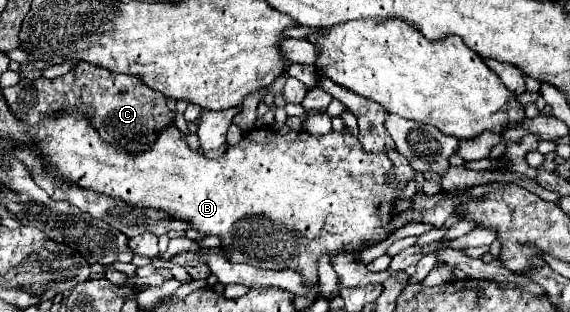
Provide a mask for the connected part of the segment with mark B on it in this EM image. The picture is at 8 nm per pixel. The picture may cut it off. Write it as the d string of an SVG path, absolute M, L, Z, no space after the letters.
M78 108L42 116L38 124L26 120L20 120L20 124L24 128L22 142L44 160L42 168L50 178L112 196L134 208L166 212L200 234L218 236L222 242L220 248L232 264L244 262L268 270L294 270L308 288L318 284L318 258L322 254L330 258L338 254L360 254L364 248L372 248L390 238L392 230L386 226L394 218L406 216L406 212L398 212L402 188L392 188L388 180L392 162L386 154L366 152L350 128L342 132L330 130L324 136L314 136L304 130L280 134L270 128L256 128L246 132L236 146L228 146L220 158L210 160L188 148L182 132L174 124L158 132L152 148L136 154L104 142L92 126L90 116Z

